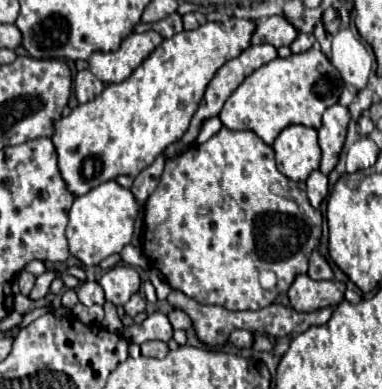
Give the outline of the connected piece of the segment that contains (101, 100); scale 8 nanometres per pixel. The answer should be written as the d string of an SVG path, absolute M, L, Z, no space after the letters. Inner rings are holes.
M225 18L223 24L219 22L207 22L191 32L179 32L169 40L163 40L163 44L123 82L109 84L95 100L87 104L79 104L69 116L55 122L55 134L53 144L57 148L59 156L59 170L63 180L67 182L69 190L75 196L81 196L89 192L91 188L113 180L119 174L125 176L137 176L143 168L151 166L153 160L175 140L179 140L185 130L189 128L189 122L205 94L205 88L209 80L215 76L215 72L229 62L231 58L237 58L243 50L251 46L251 36L255 32L253 20L241 20L241 18Z

